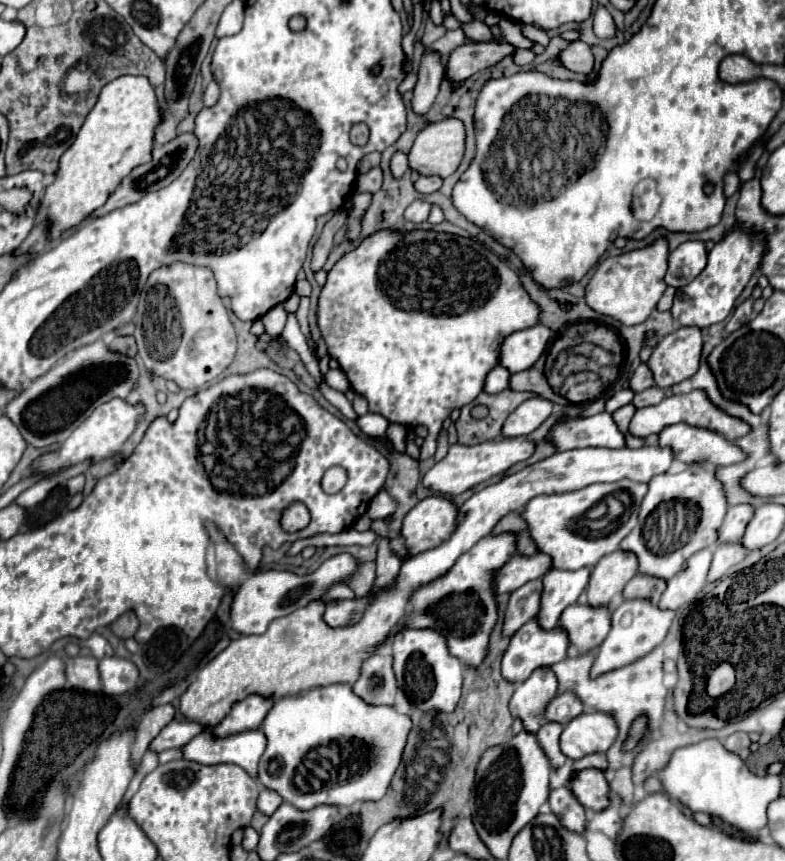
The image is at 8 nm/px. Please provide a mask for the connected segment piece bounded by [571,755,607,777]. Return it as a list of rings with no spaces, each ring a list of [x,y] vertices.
[[[587,755],[583,759],[573,761],[571,765],[571,777],[575,777],[575,773],[579,773],[579,769],[589,769],[589,767],[599,767],[599,769],[607,769],[607,759],[605,755]]]

